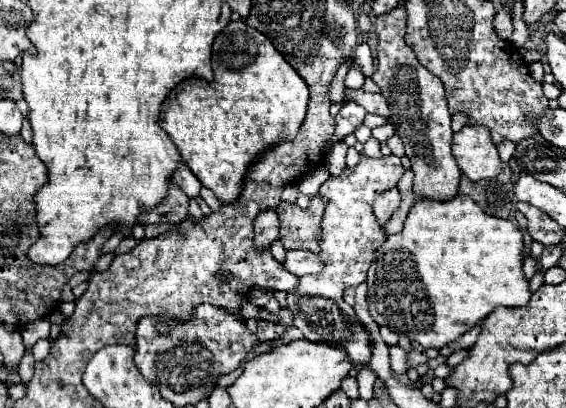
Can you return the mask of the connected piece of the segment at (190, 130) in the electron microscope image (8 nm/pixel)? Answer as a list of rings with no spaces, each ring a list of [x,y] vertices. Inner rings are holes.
[[[232,21],[220,31],[212,47],[212,69],[214,81],[190,77],[170,91],[162,103],[160,123],[178,147],[182,161],[200,179],[200,183],[212,189],[220,203],[230,203],[238,199],[242,179],[254,157],[282,139],[290,141],[296,137],[308,107],[308,85],[278,53],[278,49],[258,29],[252,29],[244,21]]]

